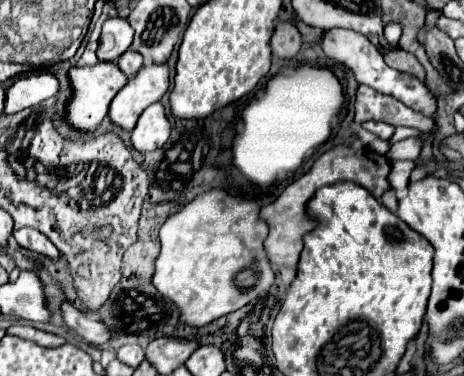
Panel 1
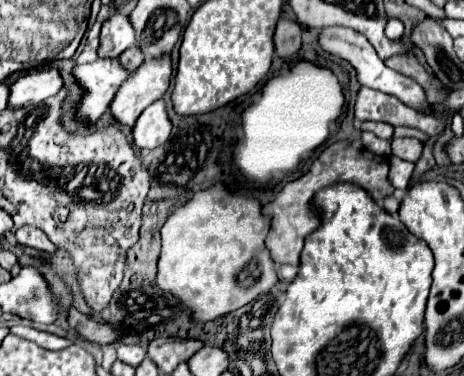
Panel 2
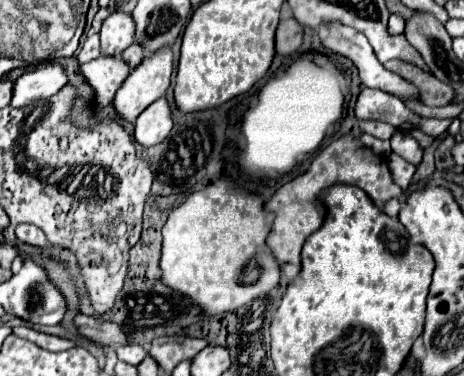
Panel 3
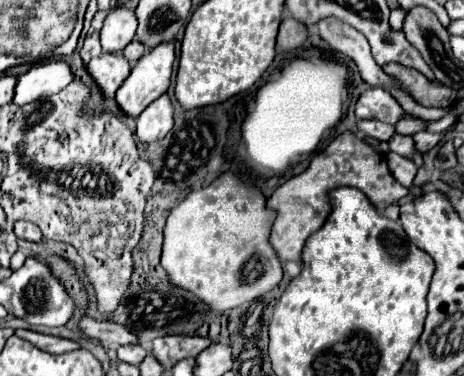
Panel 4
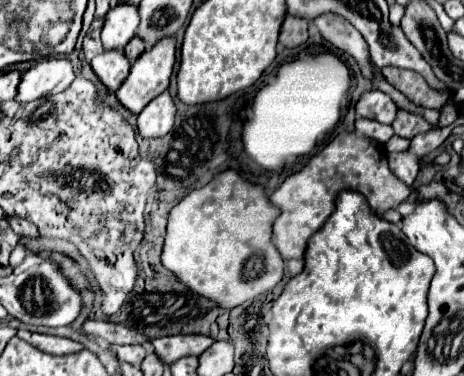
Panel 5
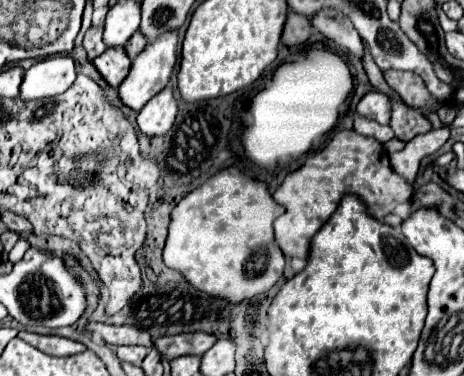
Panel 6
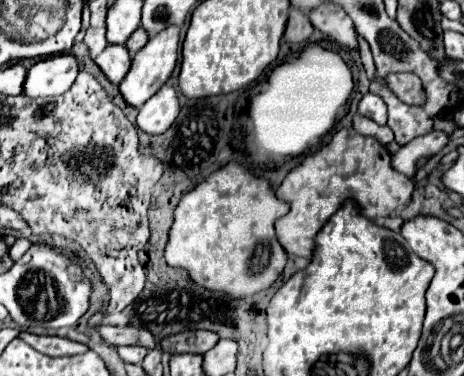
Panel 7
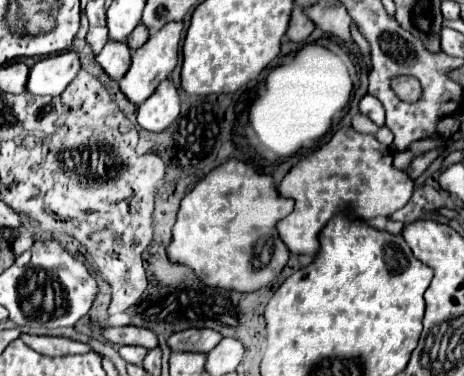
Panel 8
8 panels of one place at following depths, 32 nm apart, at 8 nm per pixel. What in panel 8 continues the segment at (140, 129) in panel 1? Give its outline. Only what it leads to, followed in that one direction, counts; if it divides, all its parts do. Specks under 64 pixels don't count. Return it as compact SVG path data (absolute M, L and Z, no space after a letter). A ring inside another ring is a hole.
M172 80L160 82L150 98L138 108L138 124L150 132L166 130L180 114L180 94Z

